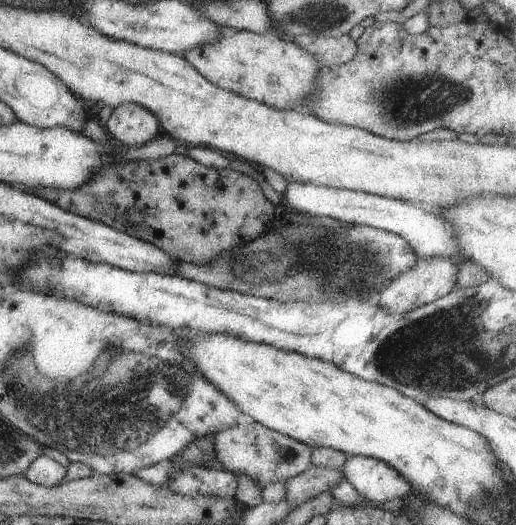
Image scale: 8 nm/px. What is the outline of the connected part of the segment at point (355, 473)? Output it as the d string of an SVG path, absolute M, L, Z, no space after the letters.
M350 456L342 467L343 475L361 495L373 504L405 499L411 485L404 476L383 461L368 456Z

